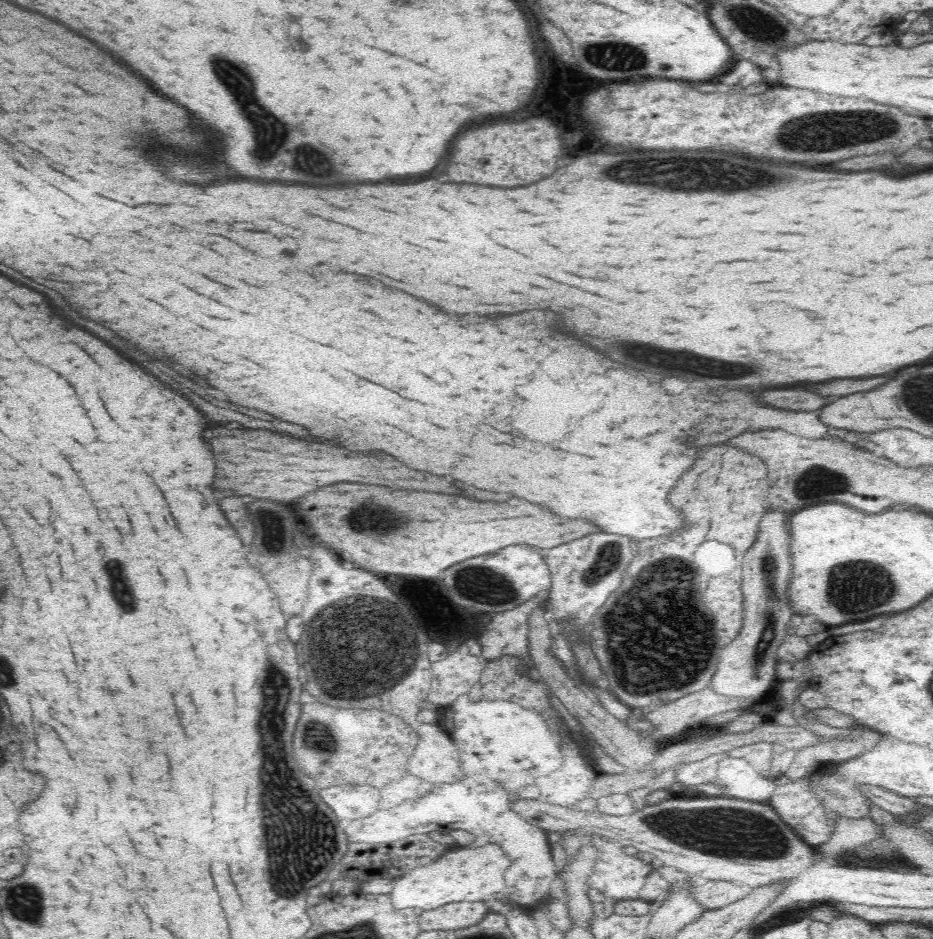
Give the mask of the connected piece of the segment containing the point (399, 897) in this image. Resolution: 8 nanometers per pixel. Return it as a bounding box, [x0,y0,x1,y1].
[388,841,508,912]

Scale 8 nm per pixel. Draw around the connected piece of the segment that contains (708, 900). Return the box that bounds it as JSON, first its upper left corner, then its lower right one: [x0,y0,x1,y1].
[692,881,740,910]

